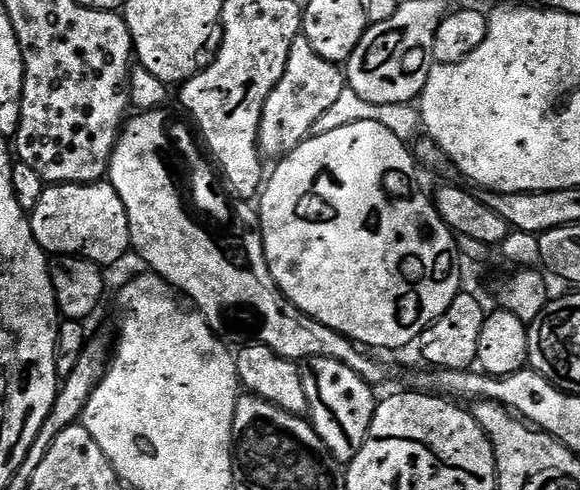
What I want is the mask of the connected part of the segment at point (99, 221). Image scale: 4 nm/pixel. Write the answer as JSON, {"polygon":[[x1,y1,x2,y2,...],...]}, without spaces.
{"polygon":[[106,180,92,185,47,185,29,216,33,235,48,255,83,257,94,265,108,267,117,264,131,249,125,203]]}

